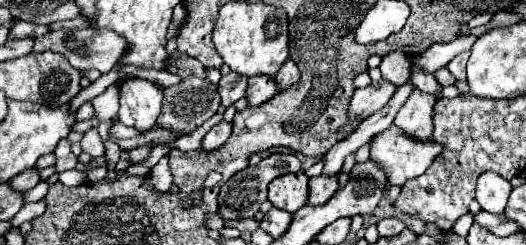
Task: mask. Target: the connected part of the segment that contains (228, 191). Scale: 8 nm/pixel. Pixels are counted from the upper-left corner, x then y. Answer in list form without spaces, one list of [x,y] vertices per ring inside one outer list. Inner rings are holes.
[[[276,153],[274,159],[262,159],[256,167],[246,167],[242,171],[238,171],[234,177],[230,177],[222,187],[220,187],[220,195],[218,195],[218,203],[220,203],[220,213],[224,219],[244,219],[244,217],[254,217],[260,209],[260,203],[266,201],[266,191],[272,179],[286,175],[290,171],[300,171],[302,163],[296,155],[284,155],[284,153]]]

